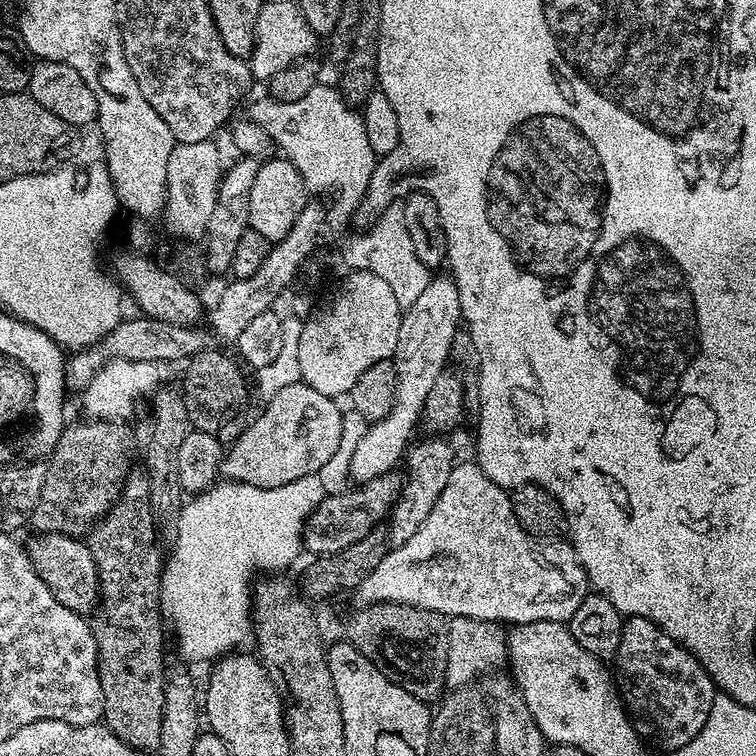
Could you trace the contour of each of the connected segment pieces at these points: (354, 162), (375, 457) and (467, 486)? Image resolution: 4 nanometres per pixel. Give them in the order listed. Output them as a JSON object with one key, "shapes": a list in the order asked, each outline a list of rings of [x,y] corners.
{"shapes":[[[[319,82],[308,94],[294,101],[256,100],[249,106],[246,116],[270,134],[283,159],[290,161],[298,174],[302,174],[309,193],[336,192],[332,208],[330,204],[331,219],[333,216],[344,224],[355,217],[378,157],[370,150],[363,115],[344,99],[339,87],[332,85],[331,88]]],[[[444,276],[438,277],[437,280],[436,277],[429,279],[426,290],[422,290],[422,295],[414,301],[414,306],[403,309],[394,357],[394,406],[390,406],[390,414],[386,414],[386,418],[369,423],[365,427],[362,442],[358,442],[354,458],[350,458],[350,477],[353,481],[363,482],[378,478],[393,471],[399,465],[396,464],[399,460],[401,463],[413,439],[412,431],[421,423],[420,415],[426,406],[426,394],[430,394],[438,374],[446,370],[447,364],[444,363],[452,352],[456,327],[461,327],[462,317],[456,281]]],[[[469,462],[469,464],[453,463],[450,479],[446,481],[446,490],[442,490],[442,494],[438,494],[438,502],[434,502],[434,510],[430,510],[426,522],[422,522],[422,526],[418,526],[418,530],[414,530],[414,538],[402,542],[402,546],[397,548],[389,547],[388,553],[382,558],[382,562],[378,562],[378,566],[374,566],[374,570],[370,570],[370,574],[366,574],[366,578],[362,578],[360,585],[354,589],[354,597],[356,596],[357,600],[355,603],[360,606],[366,604],[405,604],[406,606],[421,608],[427,612],[437,612],[439,616],[445,618],[465,616],[475,620],[499,622],[504,626],[529,624],[530,622],[542,622],[543,620],[558,622],[559,624],[565,623],[572,617],[574,610],[578,610],[580,603],[589,594],[588,575],[580,564],[578,554],[572,549],[571,543],[564,538],[537,538],[531,536],[520,525],[514,514],[511,495],[505,489],[499,488],[494,482],[490,482],[490,478],[486,478],[486,474],[475,462]]]]}

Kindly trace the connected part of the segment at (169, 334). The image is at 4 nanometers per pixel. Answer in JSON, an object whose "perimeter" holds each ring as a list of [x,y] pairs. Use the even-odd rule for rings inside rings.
{"perimeter":[[[140,314],[137,320],[125,318],[118,327],[102,341],[102,347],[93,346],[77,351],[76,356],[69,364],[66,364],[66,384],[69,389],[82,390],[94,378],[94,374],[108,360],[133,360],[134,362],[150,362],[160,364],[164,360],[187,361],[205,351],[212,340],[208,332],[203,332],[203,327],[189,326],[186,324],[171,324],[161,320],[152,320],[150,317]],[[104,352],[105,356],[104,356]]]}

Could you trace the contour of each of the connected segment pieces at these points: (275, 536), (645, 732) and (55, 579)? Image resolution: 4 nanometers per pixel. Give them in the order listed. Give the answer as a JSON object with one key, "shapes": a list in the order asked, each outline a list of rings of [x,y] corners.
{"shapes":[[[[319,474],[307,476],[306,478],[294,478],[294,482],[286,482],[286,486],[274,486],[273,488],[259,488],[249,484],[238,484],[234,480],[225,479],[223,482],[217,482],[205,492],[193,495],[191,499],[183,505],[179,515],[174,521],[176,528],[176,541],[172,544],[172,553],[167,553],[166,563],[162,568],[162,600],[166,605],[166,616],[170,621],[170,628],[176,631],[176,648],[180,651],[180,656],[184,660],[208,660],[215,661],[217,658],[239,649],[244,639],[249,639],[254,625],[250,615],[254,607],[254,579],[252,575],[255,572],[264,572],[260,574],[280,574],[288,568],[302,553],[304,542],[304,523],[308,520],[308,515],[324,501],[325,492],[322,490],[322,478]]],[[[637,616],[625,619],[622,642],[618,642],[618,650],[614,657],[615,664],[614,680],[618,685],[620,698],[641,740],[649,745],[657,744],[660,748],[671,750],[686,746],[686,742],[693,740],[704,729],[718,689],[712,683],[712,677],[706,669],[692,657],[692,653],[687,652],[678,642],[674,642],[674,638],[670,638],[670,634],[661,630],[653,620]]],[[[41,532],[33,537],[26,544],[26,551],[34,570],[42,582],[46,582],[50,594],[54,594],[54,598],[58,598],[66,610],[85,618],[91,617],[100,603],[100,583],[98,570],[94,566],[94,554],[90,554],[87,543],[74,536],[53,532]]]]}

